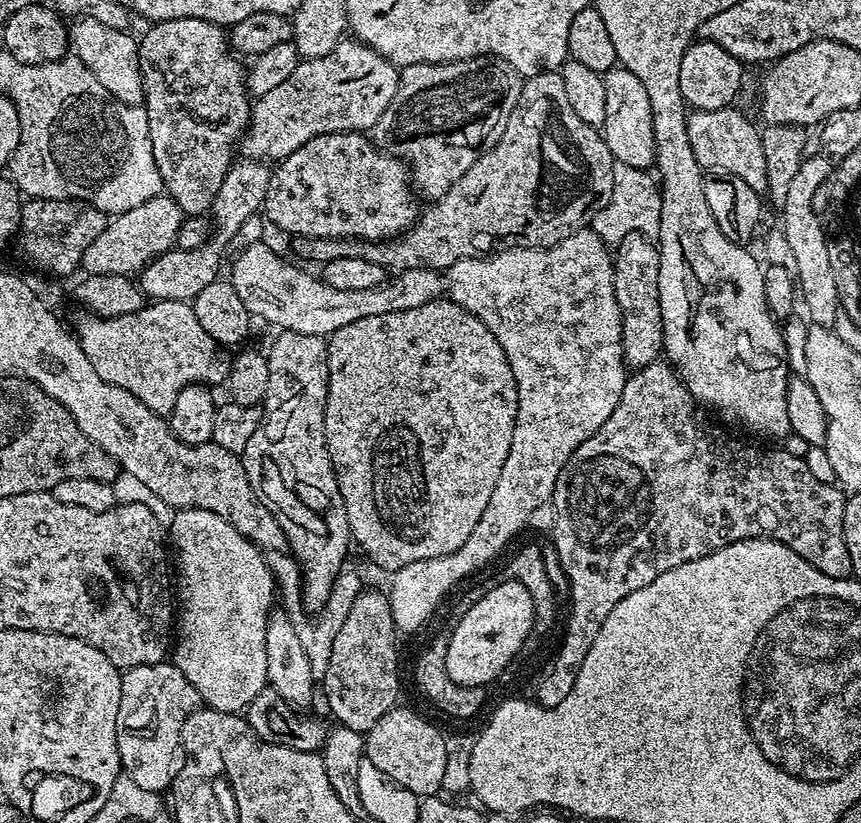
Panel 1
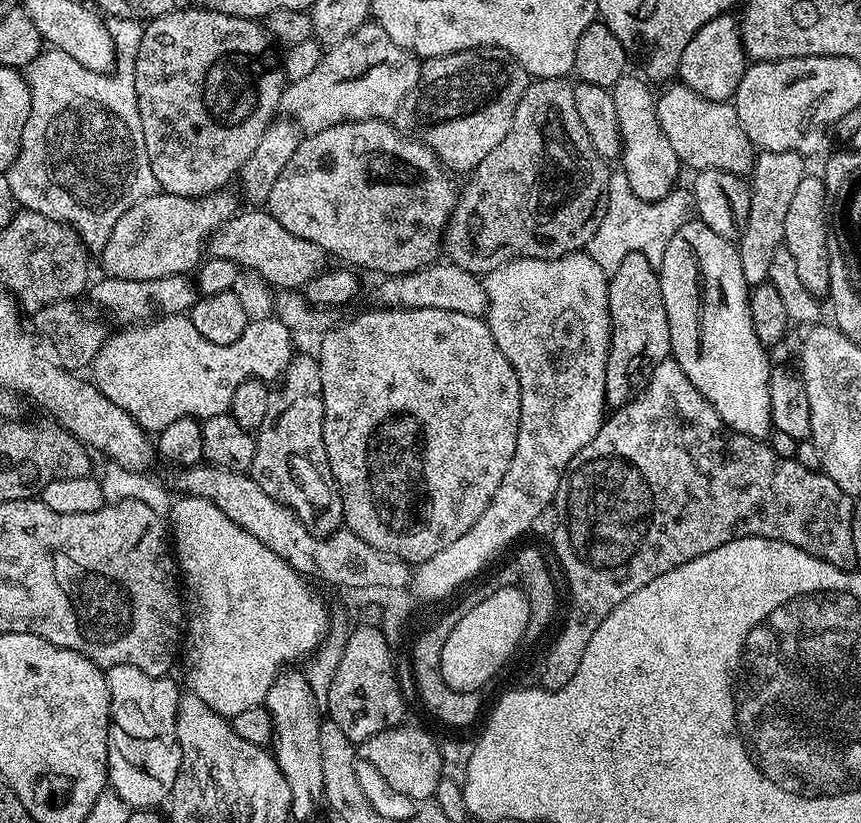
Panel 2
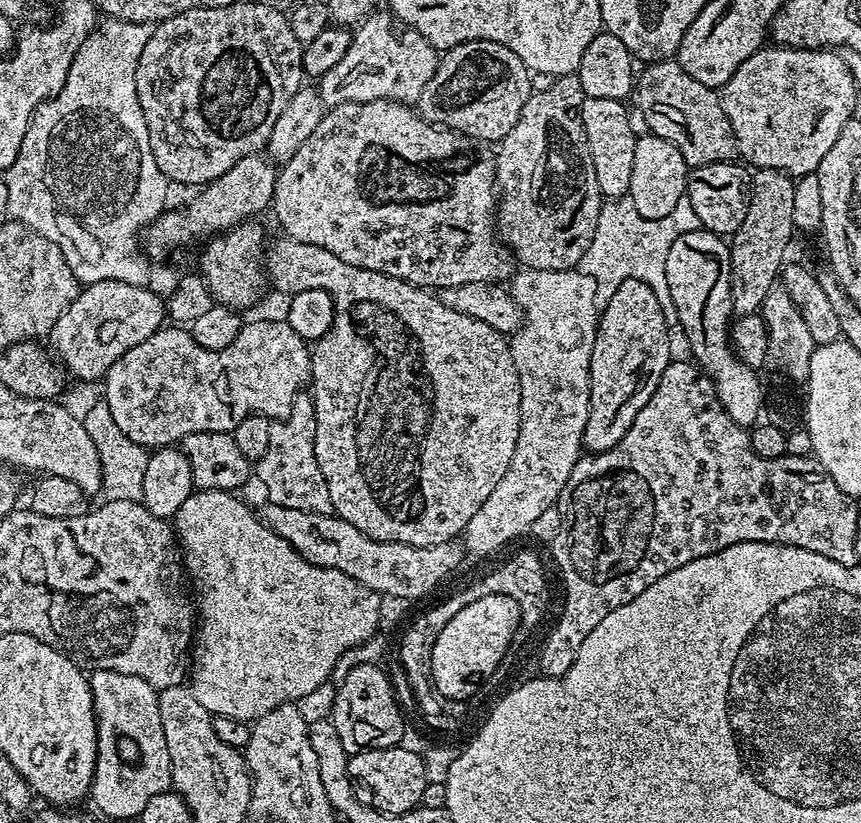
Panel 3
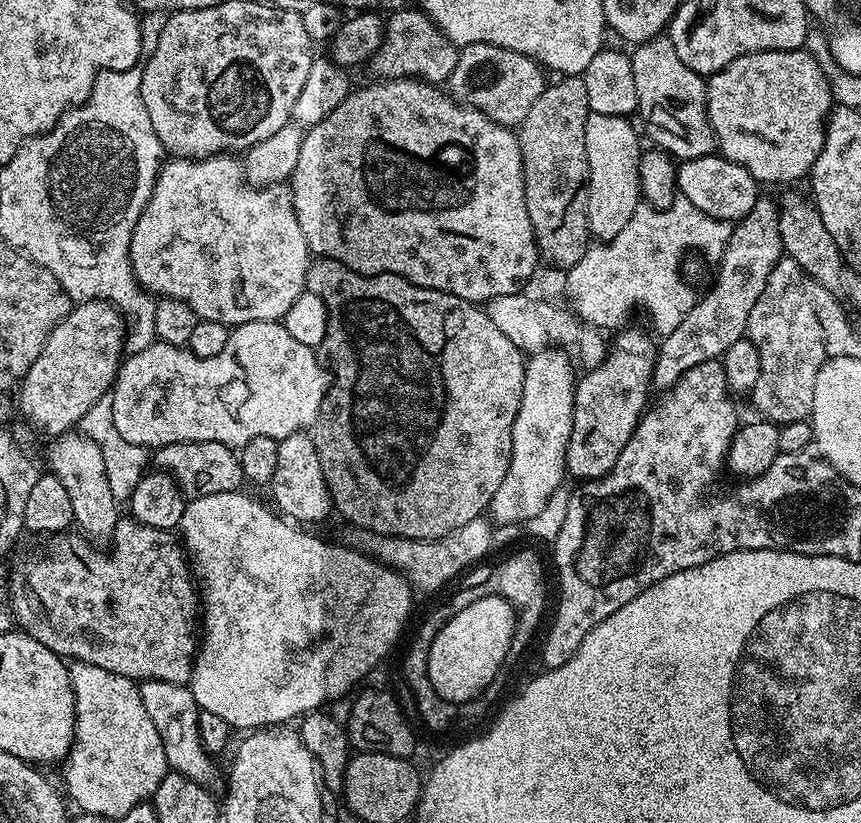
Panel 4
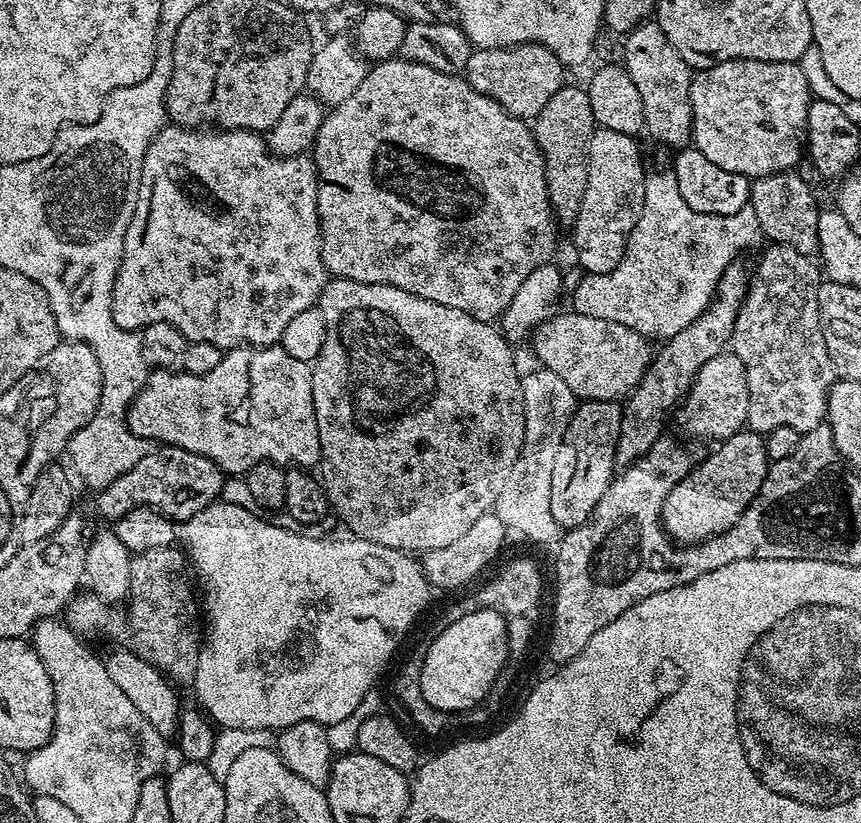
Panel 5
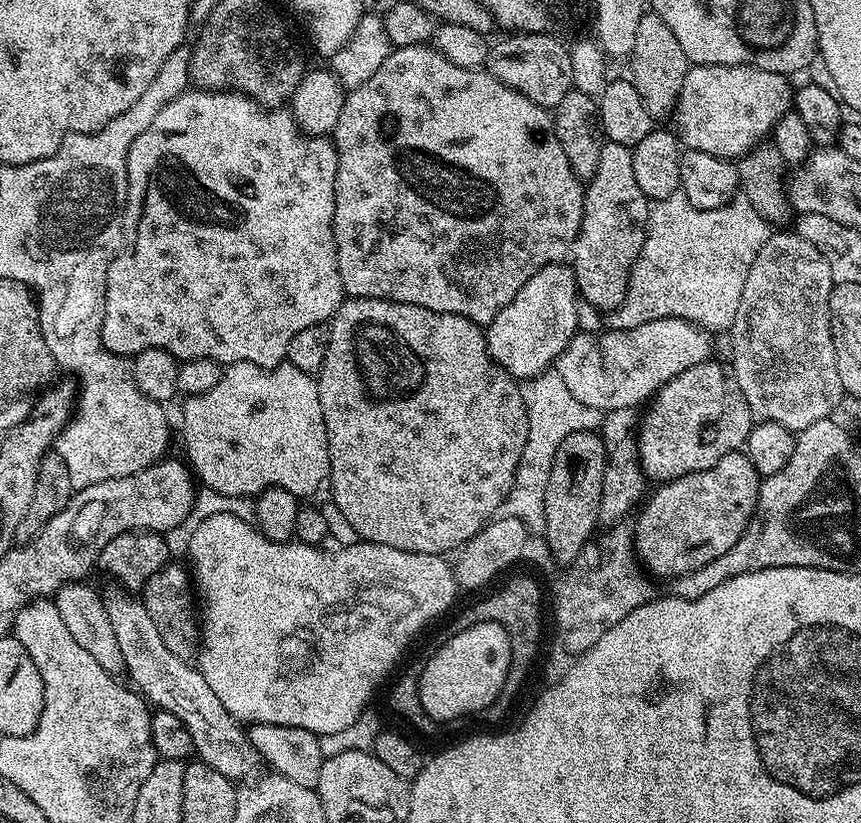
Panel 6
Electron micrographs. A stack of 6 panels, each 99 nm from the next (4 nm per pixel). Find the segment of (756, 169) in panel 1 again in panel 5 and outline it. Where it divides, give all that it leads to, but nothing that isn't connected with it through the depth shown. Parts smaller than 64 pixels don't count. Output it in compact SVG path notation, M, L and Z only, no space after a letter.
M645 22L633 28L623 37L624 60L622 67L634 78L638 94L642 94L642 110L647 135L669 144L672 150L689 147L692 139L692 107L688 101L688 89L680 84L659 84L656 81L656 44L667 45L666 34L654 22Z

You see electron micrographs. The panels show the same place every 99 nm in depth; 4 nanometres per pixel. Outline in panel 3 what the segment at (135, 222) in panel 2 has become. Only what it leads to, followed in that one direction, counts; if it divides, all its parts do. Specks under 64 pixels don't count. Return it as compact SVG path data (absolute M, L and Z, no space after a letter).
M263 155L242 158L234 166L230 166L230 170L222 174L222 178L203 185L202 190L197 191L200 193L184 209L166 210L149 221L142 238L145 255L164 258L195 240L203 241L213 234L223 234L229 228L236 228L256 218L263 208L267 209L271 205L277 171L277 165Z

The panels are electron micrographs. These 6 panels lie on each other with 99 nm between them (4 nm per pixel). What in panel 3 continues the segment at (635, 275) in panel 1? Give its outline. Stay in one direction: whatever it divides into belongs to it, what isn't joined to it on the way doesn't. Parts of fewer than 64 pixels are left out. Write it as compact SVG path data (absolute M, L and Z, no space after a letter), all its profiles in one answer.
M624 280L608 300L603 301L600 313L600 325L596 331L594 350L590 356L590 410L586 418L584 431L584 448L589 453L605 452L618 442L634 426L634 418L638 418L638 410L650 402L658 382L662 378L662 370L674 359L672 340L668 337L670 321L664 317L658 295L644 281Z

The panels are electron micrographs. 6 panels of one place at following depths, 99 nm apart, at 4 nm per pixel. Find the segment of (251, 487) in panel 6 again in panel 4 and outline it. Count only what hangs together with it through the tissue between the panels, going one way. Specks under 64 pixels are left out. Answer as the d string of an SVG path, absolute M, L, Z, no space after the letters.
M279 320L246 322L245 324L235 325L229 331L226 346L219 354L214 354L214 358L198 358L193 352L188 351L187 347L163 342L154 342L150 346L146 346L146 350L131 353L116 371L116 381L112 384L110 393L112 417L114 418L114 426L122 439L128 444L136 444L139 448L155 450L174 442L220 442L222 446L239 450L242 446L246 446L246 442L250 442L250 438L265 436L266 438L274 438L279 442L290 434L311 429L320 415L320 407L325 394L328 392L329 383L329 373L326 371L317 349L302 346L302 342L295 341L290 335L290 330L286 330L283 322Z

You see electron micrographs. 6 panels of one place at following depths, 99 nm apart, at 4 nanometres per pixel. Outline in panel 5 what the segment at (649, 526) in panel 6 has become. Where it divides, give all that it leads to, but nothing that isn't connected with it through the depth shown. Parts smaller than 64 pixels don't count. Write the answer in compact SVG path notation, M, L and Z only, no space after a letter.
M735 432L715 447L701 464L699 461L686 478L682 478L682 482L678 482L678 486L674 486L662 506L660 523L673 541L681 545L700 544L730 530L730 526L742 518L768 473L768 451L764 436L759 432Z

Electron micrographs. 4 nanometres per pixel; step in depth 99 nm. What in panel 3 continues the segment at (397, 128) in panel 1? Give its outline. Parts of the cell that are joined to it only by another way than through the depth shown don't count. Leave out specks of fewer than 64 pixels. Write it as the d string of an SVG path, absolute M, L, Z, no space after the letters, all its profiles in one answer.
M466 42L447 49L439 57L434 78L426 82L414 107L422 119L432 124L452 128L477 142L499 142L514 130L522 106L532 97L532 80L533 73L514 50L506 50L506 46L498 42Z

